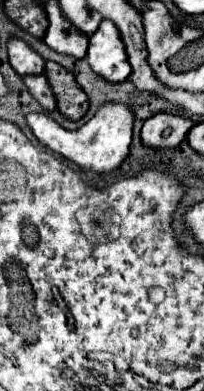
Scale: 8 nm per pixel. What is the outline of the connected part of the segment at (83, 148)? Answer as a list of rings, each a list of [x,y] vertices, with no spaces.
[[[104,104],[92,120],[88,120],[82,128],[78,130],[66,130],[60,124],[56,124],[52,118],[48,118],[46,114],[26,114],[24,116],[30,130],[34,132],[34,136],[38,138],[40,144],[44,144],[46,148],[50,148],[56,154],[62,154],[64,158],[76,162],[82,170],[90,170],[90,172],[98,172],[98,174],[106,174],[116,170],[128,156],[130,152],[130,142],[132,142],[132,116],[130,116],[130,108],[122,106],[122,104]]]

